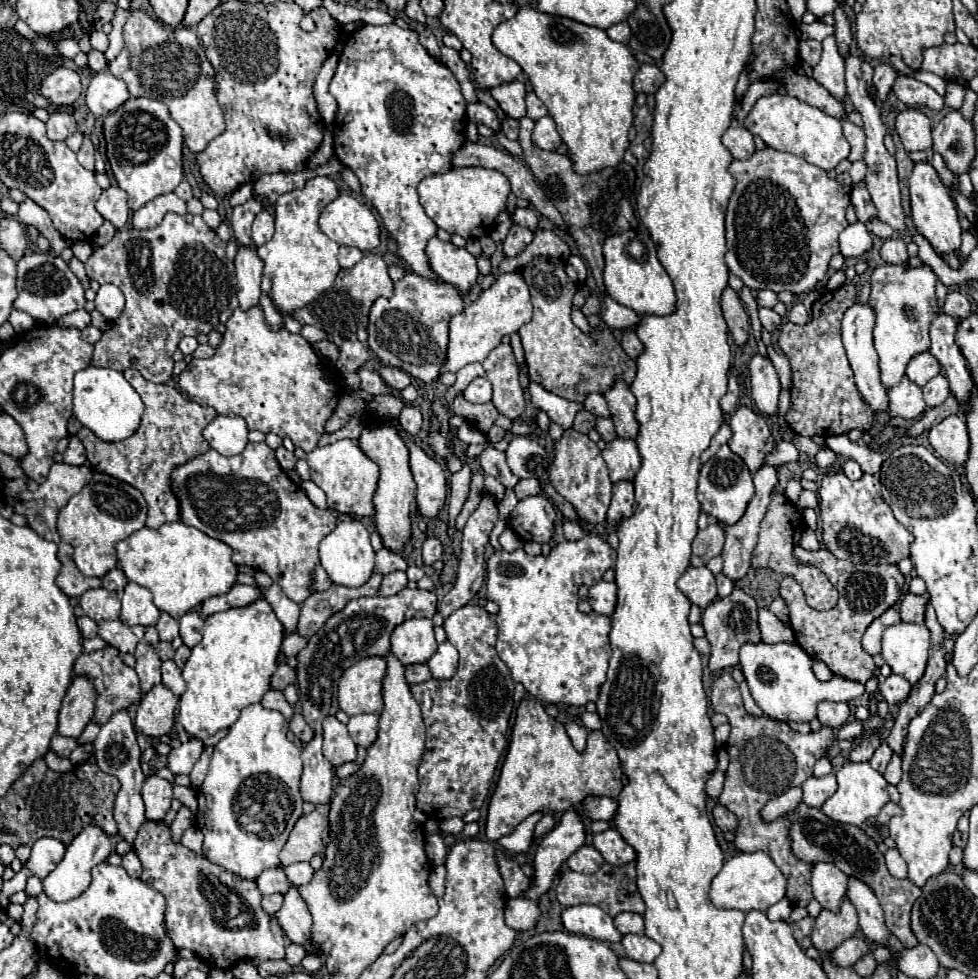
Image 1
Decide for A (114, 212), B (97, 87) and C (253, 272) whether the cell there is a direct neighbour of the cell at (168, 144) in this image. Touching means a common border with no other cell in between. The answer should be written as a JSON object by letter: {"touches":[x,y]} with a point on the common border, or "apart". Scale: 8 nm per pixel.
{"A":{"touches":[127,195]},"B":{"touches":[119,107]},"C":"apart"}

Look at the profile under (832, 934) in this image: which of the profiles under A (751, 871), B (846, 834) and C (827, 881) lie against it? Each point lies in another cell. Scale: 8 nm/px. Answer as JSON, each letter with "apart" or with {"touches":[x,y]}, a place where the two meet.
{"A":"apart","B":"apart","C":{"touches":[835,911]}}

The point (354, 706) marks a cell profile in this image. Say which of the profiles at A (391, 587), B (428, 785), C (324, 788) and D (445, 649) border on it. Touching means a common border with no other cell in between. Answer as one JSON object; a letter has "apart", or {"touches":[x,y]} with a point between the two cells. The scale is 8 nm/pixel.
{"A":"apart","B":"apart","C":"apart","D":"apart"}

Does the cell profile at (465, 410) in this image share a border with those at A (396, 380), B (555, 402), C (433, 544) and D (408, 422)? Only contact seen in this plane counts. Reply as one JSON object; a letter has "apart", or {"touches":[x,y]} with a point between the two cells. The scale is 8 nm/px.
{"A":"apart","B":"apart","C":"apart","D":"apart"}

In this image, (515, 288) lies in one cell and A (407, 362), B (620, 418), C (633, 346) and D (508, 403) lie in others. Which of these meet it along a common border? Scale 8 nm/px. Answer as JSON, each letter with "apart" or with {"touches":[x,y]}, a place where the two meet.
{"A":{"touches":[447,334]},"B":"apart","C":"apart","D":{"touches":[491,351]}}

